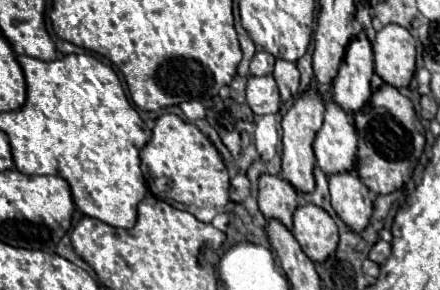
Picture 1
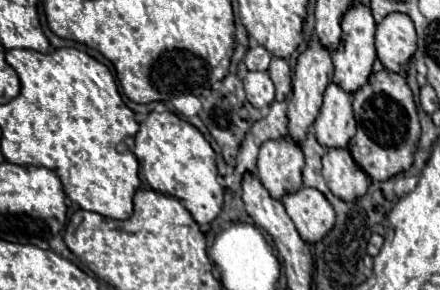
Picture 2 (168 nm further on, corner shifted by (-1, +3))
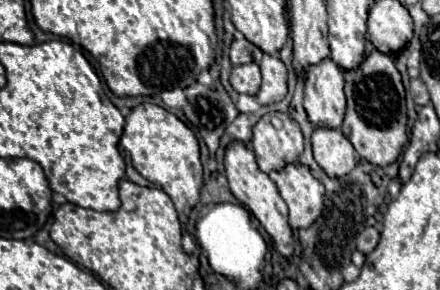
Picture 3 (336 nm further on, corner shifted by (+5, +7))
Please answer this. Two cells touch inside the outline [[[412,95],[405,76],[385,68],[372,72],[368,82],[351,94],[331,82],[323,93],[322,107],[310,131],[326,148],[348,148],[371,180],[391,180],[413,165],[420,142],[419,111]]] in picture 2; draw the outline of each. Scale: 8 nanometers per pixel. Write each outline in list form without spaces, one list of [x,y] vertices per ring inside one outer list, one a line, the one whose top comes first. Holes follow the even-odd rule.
[[[384,68],[372,72],[368,82],[351,94],[357,130],[347,148],[354,161],[366,171],[371,180],[376,181],[391,180],[408,170],[413,165],[414,153],[420,142],[421,123],[405,76]]]
[[[331,82],[323,93],[322,107],[310,131],[326,148],[347,148],[355,130],[352,94]]]

